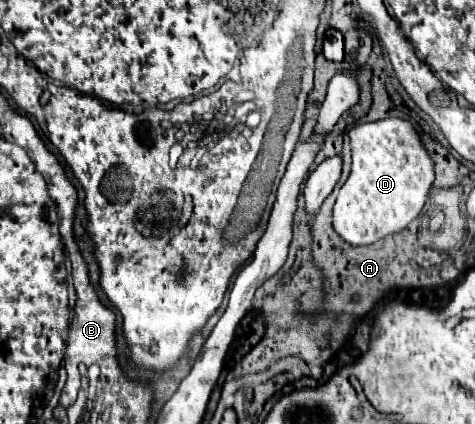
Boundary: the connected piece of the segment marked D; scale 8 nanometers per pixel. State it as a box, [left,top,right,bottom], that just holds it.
[333,117,433,245]

